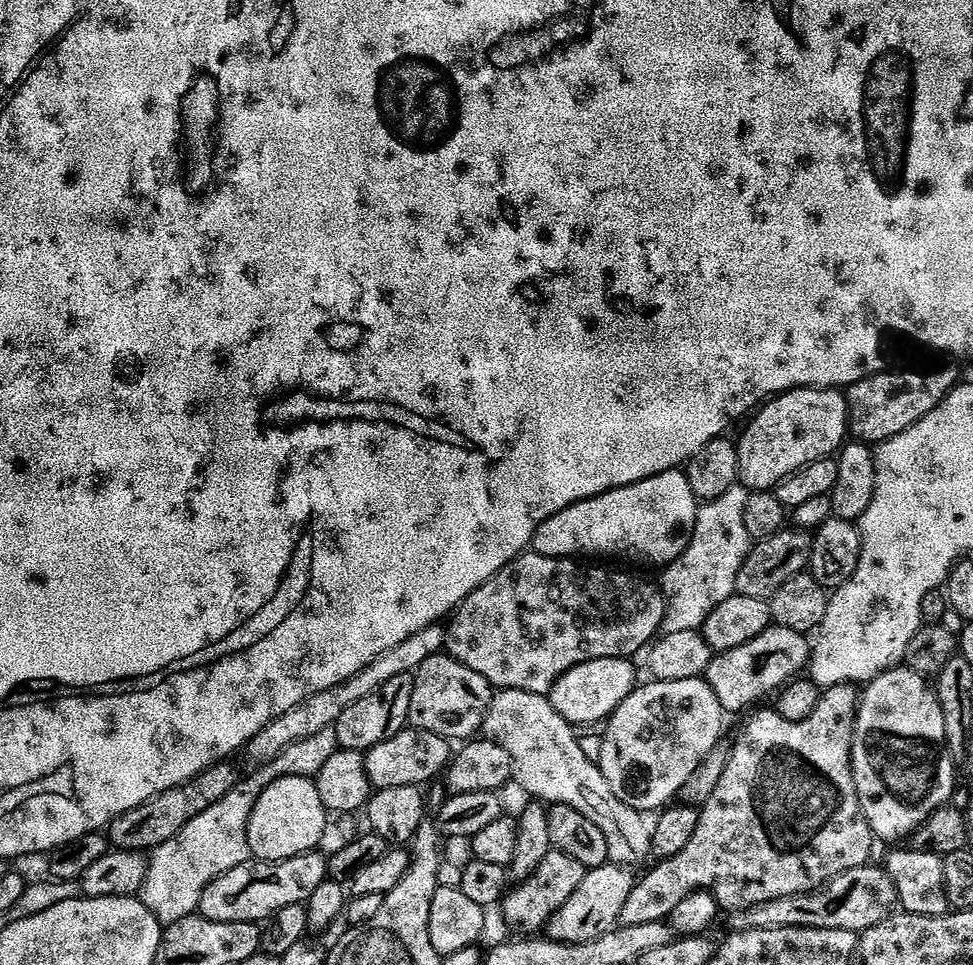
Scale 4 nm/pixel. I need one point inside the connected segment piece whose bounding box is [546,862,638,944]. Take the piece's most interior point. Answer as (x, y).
(594, 909)

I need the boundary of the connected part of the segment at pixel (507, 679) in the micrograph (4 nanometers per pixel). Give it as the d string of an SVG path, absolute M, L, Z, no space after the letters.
M531 550L525 551L516 557L502 569L496 572L494 578L490 578L478 590L474 590L460 605L458 611L451 617L452 625L447 625L448 643L446 645L447 655L454 657L478 674L482 674L492 685L493 689L503 690L505 688L518 688L533 692L539 696L548 696L552 687L574 666L585 664L598 658L618 658L626 660L635 657L635 652L643 653L657 639L658 633L664 627L664 615L668 609L668 597L665 589L659 583L647 580L636 572L623 572L620 568L599 568L596 562L581 562L576 558L565 558L562 556L543 556Z

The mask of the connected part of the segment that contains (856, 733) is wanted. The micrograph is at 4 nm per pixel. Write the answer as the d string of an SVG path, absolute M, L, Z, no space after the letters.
M897 666L884 672L878 678L868 681L863 689L862 695L858 700L856 709L856 728L852 731L852 773L854 773L854 782L860 798L860 809L864 817L868 819L868 825L872 828L873 837L880 840L900 840L909 837L912 832L920 828L922 822L934 811L945 807L952 796L952 791L956 788L956 764L952 761L953 745L948 739L946 730L946 714L940 705L940 698L935 687L928 685L929 677L923 672L915 672L909 666Z

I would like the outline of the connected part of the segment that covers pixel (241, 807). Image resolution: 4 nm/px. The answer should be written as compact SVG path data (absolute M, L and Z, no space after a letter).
M335 727L323 728L308 738L295 740L286 750L269 764L253 767L248 777L237 779L236 785L229 790L222 802L214 802L210 810L202 810L198 818L186 822L170 842L162 842L162 846L151 849L148 856L146 882L141 886L138 899L160 921L167 926L182 918L193 915L202 902L204 888L214 882L226 870L234 870L234 866L242 866L253 859L248 837L250 814L266 786L282 776L307 776L315 778L328 759L340 750L338 734Z

